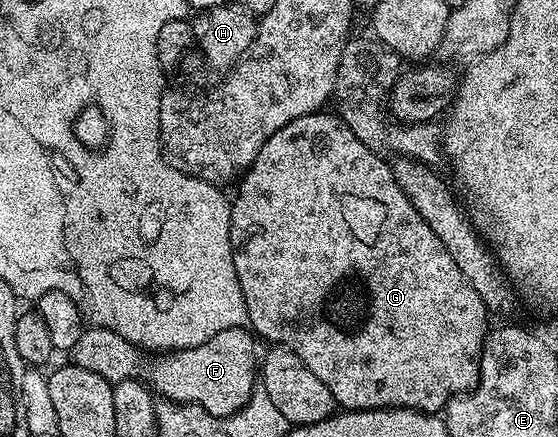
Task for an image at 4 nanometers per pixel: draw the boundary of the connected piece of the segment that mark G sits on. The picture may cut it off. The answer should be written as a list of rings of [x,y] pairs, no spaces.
[[[329,111],[308,113],[299,119],[291,119],[287,127],[275,131],[267,143],[255,155],[251,167],[240,178],[241,190],[232,198],[231,247],[235,259],[235,275],[243,291],[243,312],[249,316],[248,324],[258,338],[266,337],[273,345],[284,345],[295,351],[299,359],[322,383],[327,383],[334,402],[342,410],[359,409],[415,409],[418,413],[440,414],[453,397],[471,393],[481,378],[481,352],[485,346],[487,328],[485,320],[491,317],[483,299],[479,299],[475,287],[463,279],[451,251],[439,243],[439,235],[427,227],[427,223],[415,211],[415,207],[403,195],[399,183],[395,183],[390,162],[384,156],[367,148],[358,137],[346,129],[341,118]]]

